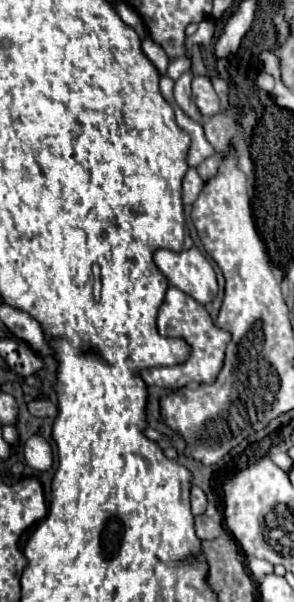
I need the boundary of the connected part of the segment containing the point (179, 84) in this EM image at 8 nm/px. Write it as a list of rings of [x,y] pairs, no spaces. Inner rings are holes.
[[[187,71],[187,73],[183,73],[183,75],[175,81],[175,103],[177,103],[177,105],[183,109],[183,113],[189,115],[193,121],[203,123],[203,115],[201,115],[201,111],[197,109],[197,105],[193,103],[191,79],[193,79],[193,73]]]

